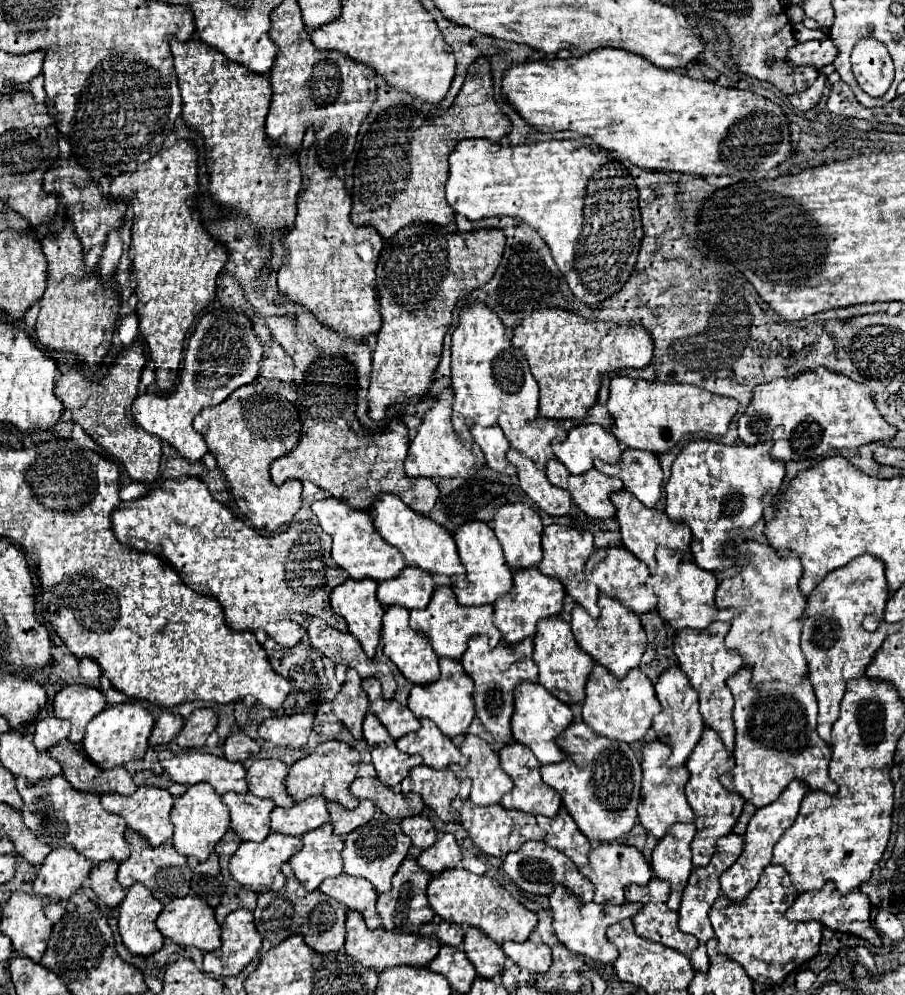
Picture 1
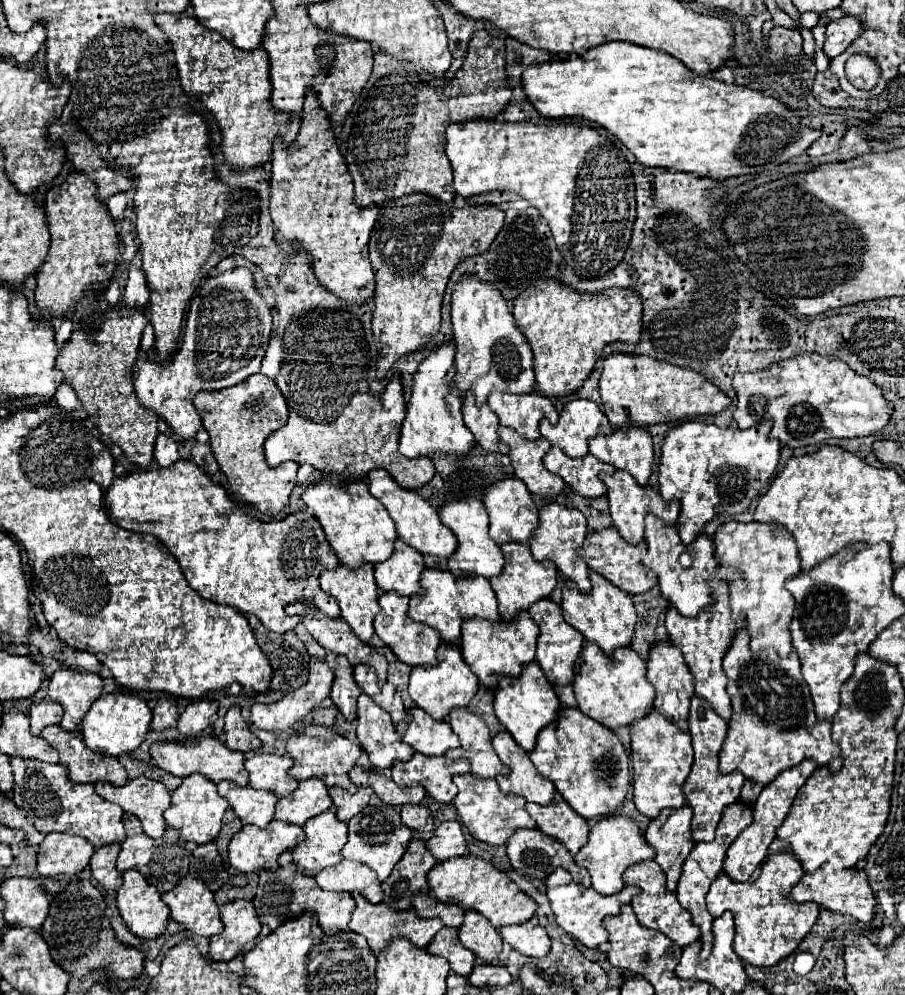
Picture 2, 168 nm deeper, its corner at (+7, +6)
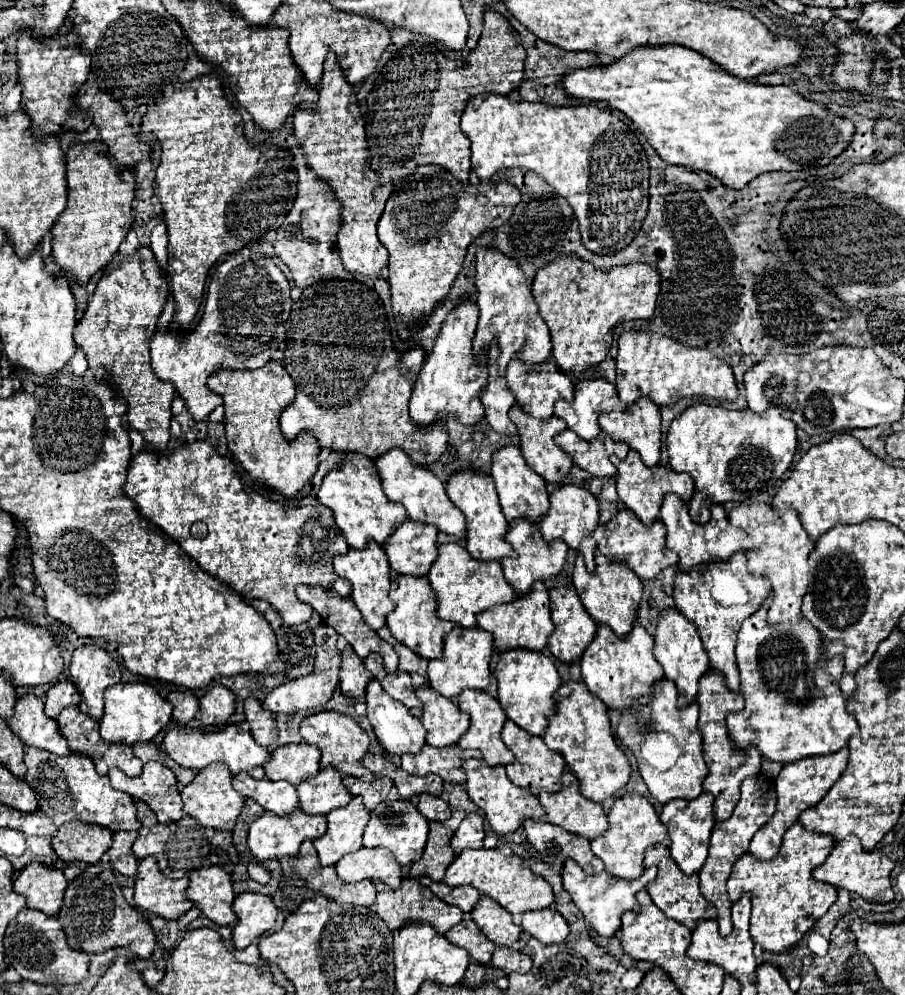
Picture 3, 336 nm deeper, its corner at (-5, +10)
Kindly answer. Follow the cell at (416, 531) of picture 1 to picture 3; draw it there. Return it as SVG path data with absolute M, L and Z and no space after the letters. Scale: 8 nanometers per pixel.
M398 447L386 451L374 463L376 463L378 475L382 479L382 487L384 487L386 497L390 501L400 501L406 507L410 519L422 521L422 523L432 523L440 531L444 531L448 535L454 535L458 539L462 539L466 535L464 515L460 513L460 509L456 509L456 505L452 505L452 501L446 497L444 483L428 467L418 467L404 453L404 449L398 449Z

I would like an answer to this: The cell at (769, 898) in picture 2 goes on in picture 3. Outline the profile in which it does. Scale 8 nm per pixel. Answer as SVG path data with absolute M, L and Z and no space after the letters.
M794 823L786 833L782 847L770 861L760 861L750 853L744 853L732 867L728 879L730 901L738 901L742 893L752 893L752 917L750 935L754 943L772 953L784 953L796 947L802 937L814 927L814 923L830 909L836 901L838 891L832 885L812 881L812 871L826 861L836 841L824 837L824 833L806 831L804 825Z

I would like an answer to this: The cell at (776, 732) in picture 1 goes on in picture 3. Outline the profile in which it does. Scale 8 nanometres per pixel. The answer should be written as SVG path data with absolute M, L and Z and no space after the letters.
M770 599L764 601L762 607L750 615L738 631L736 659L742 679L740 691L746 699L746 705L738 713L728 713L726 721L730 737L740 749L752 743L762 753L762 757L778 763L792 763L812 755L836 753L848 743L850 735L858 733L856 719L846 711L844 695L838 687L844 669L844 657L828 657L828 661L824 661L824 657L820 657L820 633L816 633L816 629L812 629L804 617L796 625L790 625L790 633L782 631L780 625L768 625L768 607Z

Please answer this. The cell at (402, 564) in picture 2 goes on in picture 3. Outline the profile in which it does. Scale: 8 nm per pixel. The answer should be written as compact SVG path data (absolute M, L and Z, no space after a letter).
M404 521L404 525L392 533L388 545L384 547L390 567L402 575L426 575L438 555L436 535L438 529L432 529L432 525Z

